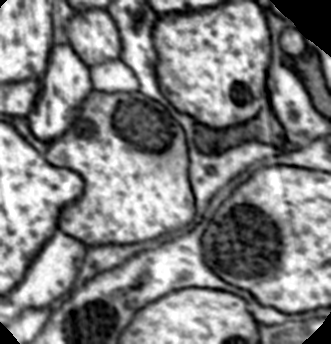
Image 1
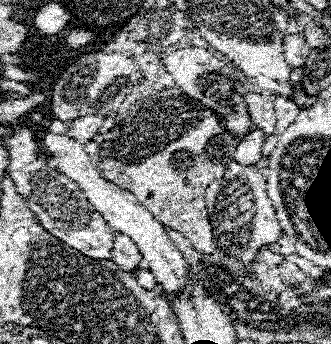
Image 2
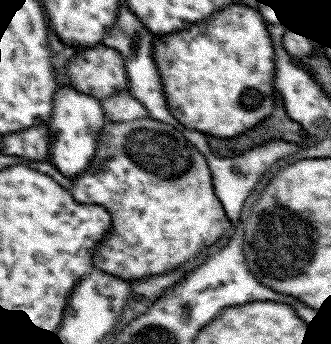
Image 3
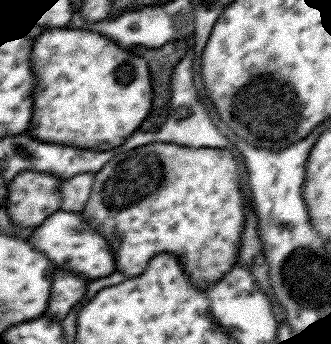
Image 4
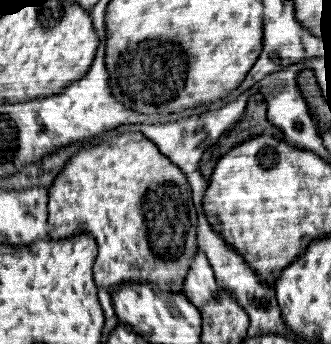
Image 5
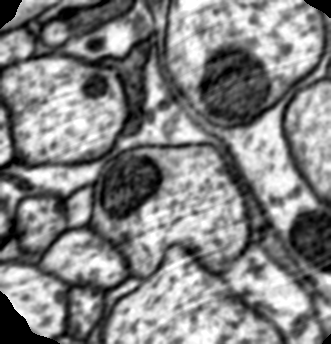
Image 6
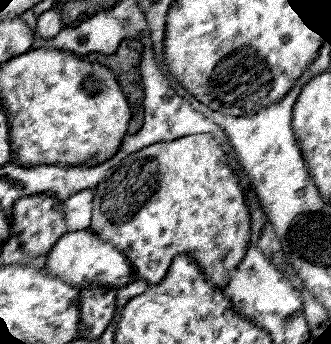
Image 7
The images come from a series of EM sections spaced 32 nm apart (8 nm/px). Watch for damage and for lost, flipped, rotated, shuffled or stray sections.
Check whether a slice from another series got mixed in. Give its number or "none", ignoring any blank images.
2

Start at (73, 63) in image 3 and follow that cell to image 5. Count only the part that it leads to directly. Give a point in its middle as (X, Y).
(223, 327)

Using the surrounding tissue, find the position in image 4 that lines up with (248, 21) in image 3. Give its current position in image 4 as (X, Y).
(53, 42)

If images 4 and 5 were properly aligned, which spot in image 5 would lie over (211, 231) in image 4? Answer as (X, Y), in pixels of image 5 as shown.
(84, 190)

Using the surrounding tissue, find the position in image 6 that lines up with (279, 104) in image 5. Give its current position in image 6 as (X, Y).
(125, 39)

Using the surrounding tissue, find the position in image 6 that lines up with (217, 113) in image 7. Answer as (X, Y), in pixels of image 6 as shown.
(216, 122)

